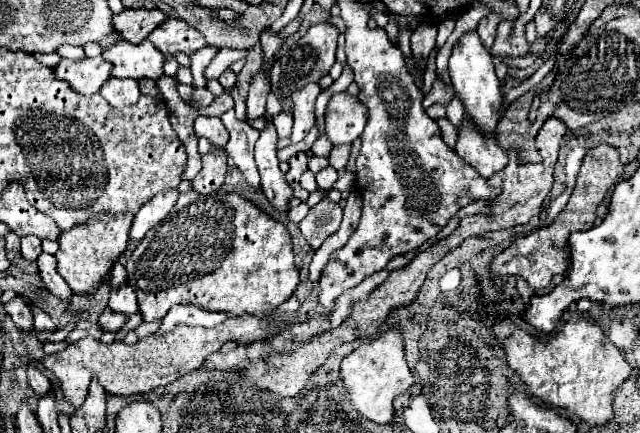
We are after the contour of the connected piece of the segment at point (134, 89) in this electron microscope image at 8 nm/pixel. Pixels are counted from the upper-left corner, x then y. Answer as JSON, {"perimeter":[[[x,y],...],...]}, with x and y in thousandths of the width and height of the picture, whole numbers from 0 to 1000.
{"perimeter":[[[173,180],[173,189],[167,189],[167,199],[161,199],[161,208],[155,212],[177,249],[189,254],[198,245],[211,245],[217,236],[220,208],[214,189],[205,189],[205,180]]]}

